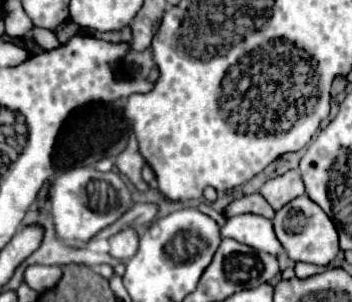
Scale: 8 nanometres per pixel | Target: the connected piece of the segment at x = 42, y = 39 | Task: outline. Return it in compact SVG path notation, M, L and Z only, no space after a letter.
M35 27L35 29L33 29L33 39L35 39L37 45L39 45L41 49L45 49L45 51L57 49L57 47L61 45L59 39L55 37L55 33L49 31L49 29L39 29L39 27Z

